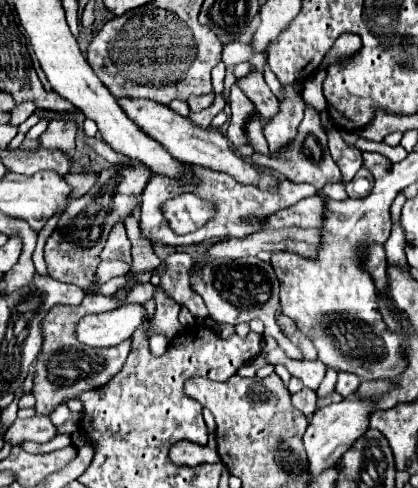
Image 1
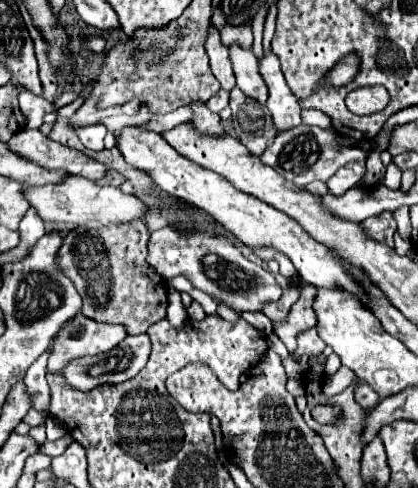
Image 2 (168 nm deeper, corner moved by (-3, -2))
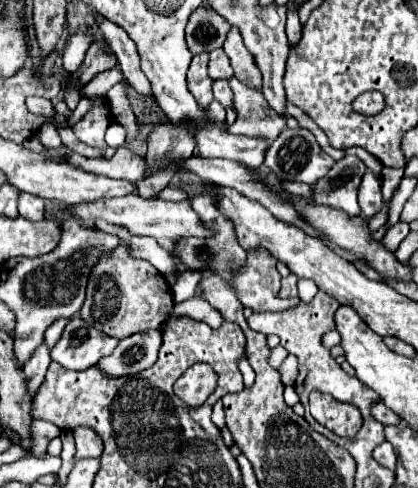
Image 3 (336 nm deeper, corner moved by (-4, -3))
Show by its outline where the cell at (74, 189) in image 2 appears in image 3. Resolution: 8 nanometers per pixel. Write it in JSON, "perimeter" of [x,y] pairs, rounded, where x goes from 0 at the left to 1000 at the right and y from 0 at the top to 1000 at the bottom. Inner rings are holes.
{"perimeter":[[[325,395],[301,400],[301,404],[278,404],[278,408],[258,408],[258,412],[230,412],[230,416],[196,416],[182,424],[167,424],[167,432],[191,445],[191,449],[254,449],[263,457],[292,461],[301,465],[316,482],[354,482],[368,490],[440,490],[440,486],[507,486],[512,473],[498,469],[483,449],[474,445],[474,436],[459,428],[455,412],[392,412],[392,408],[340,408]]]}

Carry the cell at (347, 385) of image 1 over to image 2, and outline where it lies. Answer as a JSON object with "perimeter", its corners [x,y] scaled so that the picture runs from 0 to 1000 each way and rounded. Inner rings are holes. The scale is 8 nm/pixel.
{"perimeter":[[[849,779],[849,824],[868,836],[868,840],[883,840],[892,836],[902,824],[907,824],[907,811],[897,807],[897,799],[888,799],[888,791],[878,791],[873,783],[864,779]]]}

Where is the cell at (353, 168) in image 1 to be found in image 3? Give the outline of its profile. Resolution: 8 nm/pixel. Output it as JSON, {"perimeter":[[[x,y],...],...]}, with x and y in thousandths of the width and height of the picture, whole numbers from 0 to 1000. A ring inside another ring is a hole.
{"perimeter":[[[828,318],[775,359],[775,367],[746,379],[746,416],[828,432],[842,445],[861,441],[852,400],[871,355],[876,338],[856,322]]]}

